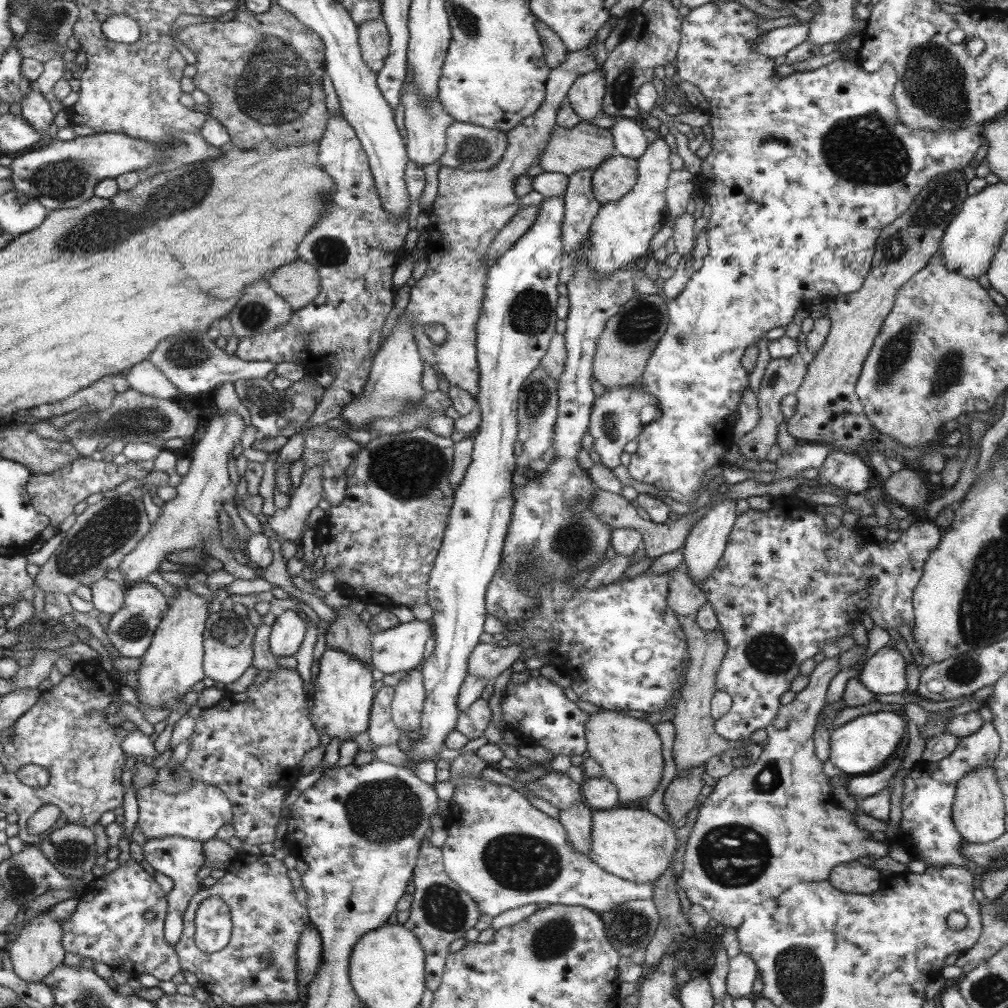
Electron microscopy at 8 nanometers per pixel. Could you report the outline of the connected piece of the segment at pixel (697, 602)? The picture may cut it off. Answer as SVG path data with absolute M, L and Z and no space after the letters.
M679 569L671 572L667 604L674 609L677 616L694 617L697 610L707 602L705 593L690 580L687 572Z

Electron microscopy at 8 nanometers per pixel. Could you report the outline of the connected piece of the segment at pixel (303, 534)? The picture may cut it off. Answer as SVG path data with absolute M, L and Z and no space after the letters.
M321 466L307 468L300 478L298 487L289 497L287 507L275 508L275 512L267 518L267 522L269 528L280 536L281 541L290 540L295 544L308 538L309 532L304 526L304 520L322 499Z

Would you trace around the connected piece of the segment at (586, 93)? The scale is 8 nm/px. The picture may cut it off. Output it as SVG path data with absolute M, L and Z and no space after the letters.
M597 68L575 79L565 101L581 121L589 123L602 110L602 98L607 93L605 90L603 73Z

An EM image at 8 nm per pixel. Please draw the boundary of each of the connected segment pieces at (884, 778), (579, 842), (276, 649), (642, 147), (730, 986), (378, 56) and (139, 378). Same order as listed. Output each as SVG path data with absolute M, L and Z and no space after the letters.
M905 749L899 757L891 761L882 771L874 772L870 775L854 775L849 781L846 781L846 787L851 798L859 801L866 796L873 796L880 790L883 790L887 783L893 779L897 765L900 764L905 755Z
M573 805L559 811L558 822L566 831L569 843L587 855L591 846L590 830L593 827L593 810L587 805Z
M284 612L274 618L268 637L269 652L277 656L293 656L297 652L307 624L296 612Z
M617 118L609 130L613 133L615 154L640 162L641 156L649 149L649 144L634 119Z
M739 953L730 958L725 979L726 994L732 999L749 996L757 974L755 964L747 956Z
M381 18L359 24L358 44L362 60L373 72L379 72L389 55L390 31L385 21Z
M147 359L141 363L134 364L124 373L127 384L130 388L140 392L142 395L158 397L163 400L173 400L179 396L176 390L166 376Z

